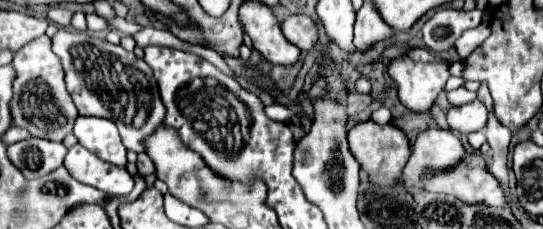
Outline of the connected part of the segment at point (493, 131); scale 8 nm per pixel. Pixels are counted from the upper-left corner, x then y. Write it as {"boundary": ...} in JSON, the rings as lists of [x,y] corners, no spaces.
{"boundary":[[[491,114],[489,122],[485,126],[485,136],[491,146],[491,166],[489,172],[499,180],[507,202],[513,200],[513,194],[509,190],[509,168],[507,168],[507,156],[509,156],[509,142],[511,142],[511,132],[499,124],[499,120]]]}

